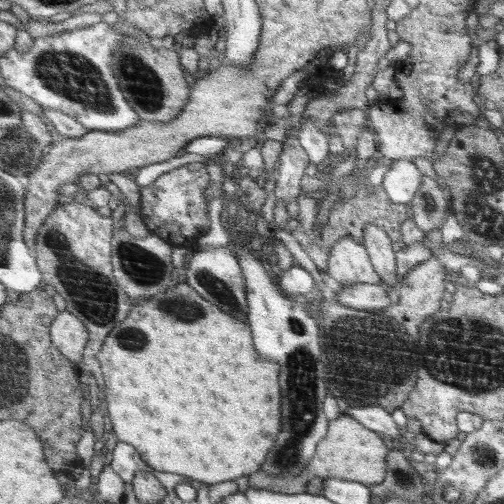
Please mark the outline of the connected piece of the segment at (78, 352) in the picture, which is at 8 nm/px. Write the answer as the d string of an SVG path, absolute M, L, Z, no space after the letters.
M66 309L53 320L49 328L53 345L75 363L84 359L85 347L89 342L89 331L85 323Z

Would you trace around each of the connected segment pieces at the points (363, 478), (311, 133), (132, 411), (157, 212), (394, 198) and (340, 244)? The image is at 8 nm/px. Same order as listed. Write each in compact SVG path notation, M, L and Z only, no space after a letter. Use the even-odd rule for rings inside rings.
M343 414L334 423L330 423L328 435L318 444L317 451L306 467L306 473L312 472L322 479L339 478L359 482L370 487L385 480L386 455L388 448L381 434L365 428L360 421Z
M302 120L297 136L300 138L302 148L309 156L309 169L315 173L316 165L331 157L328 150L329 140L320 127L317 127L314 122L306 120Z
M173 283L166 292L160 292L156 296L151 296L150 300L136 301L134 307L129 312L126 320L122 324L118 323L118 328L114 327L108 338L105 339L104 346L97 354L97 359L101 365L101 371L105 378L105 402L107 416L112 423L113 432L120 441L127 444L134 444L138 452L142 452L142 460L150 464L152 468L160 472L176 472L190 476L194 480L206 484L218 484L226 480L234 480L240 476L248 476L258 470L258 466L264 462L268 450L272 448L278 432L280 432L280 388L278 388L278 364L272 360L264 360L256 354L252 346L252 334L250 326L244 324L245 321L234 320L232 316L224 314L210 302L202 300L202 297L188 283ZM160 320L170 332L160 332Z
M192 162L162 173L153 184L140 188L139 212L151 234L172 245L183 245L196 240L196 236L200 237L203 232L208 233L210 219L204 191L210 183L206 164Z
M393 160L389 170L384 174L381 186L390 201L396 204L408 204L418 194L422 177L423 174L412 161Z
M352 237L338 240L337 243L334 243L327 250L329 251L329 255L326 258L328 268L326 276L331 276L338 283L347 285L352 283L378 284L382 282L381 277L373 267L373 261L369 256L368 250Z

